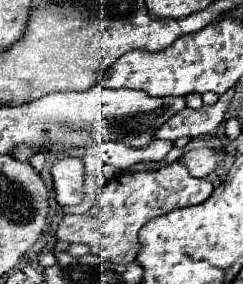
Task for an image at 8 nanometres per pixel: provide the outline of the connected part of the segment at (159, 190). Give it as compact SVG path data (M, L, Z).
M180 160L150 172L114 176L110 182L104 182L102 194L90 212L62 218L56 230L56 238L66 242L82 242L106 262L128 264L136 260L138 232L150 218L162 216L176 208L202 204L210 198L212 190L214 186L208 180L192 178Z

